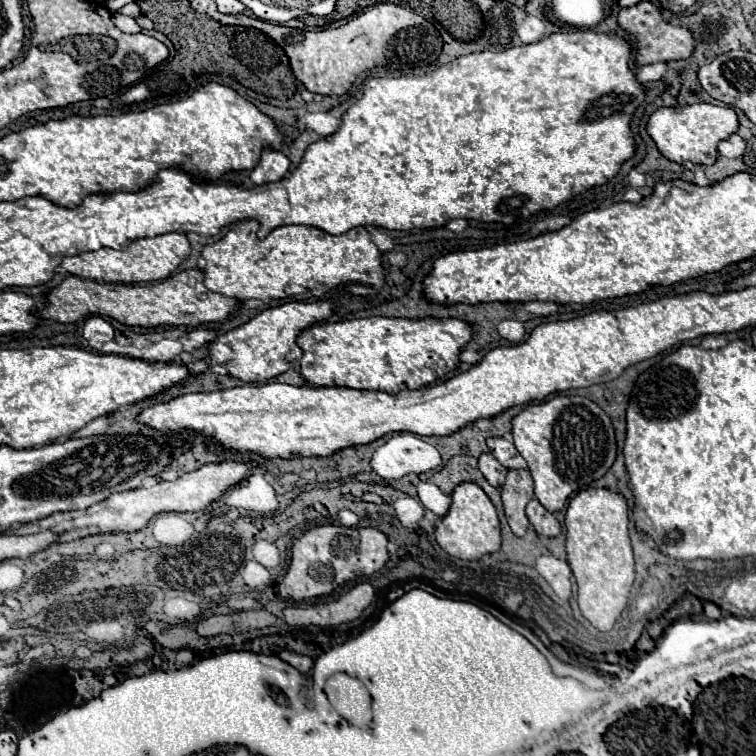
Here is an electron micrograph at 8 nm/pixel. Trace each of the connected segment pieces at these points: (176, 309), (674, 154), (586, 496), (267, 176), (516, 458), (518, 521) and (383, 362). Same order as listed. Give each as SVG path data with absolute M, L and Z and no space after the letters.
M198 268L182 270L162 282L152 284L106 284L68 276L58 288L48 294L50 304L42 310L44 318L56 322L78 322L88 316L110 316L126 326L156 328L156 326L190 326L214 324L232 318L240 310L238 298L226 298L210 292L204 286L204 272Z
M690 104L684 108L660 108L648 120L648 134L654 138L662 156L672 162L714 164L718 158L718 144L738 132L738 116L730 106L716 104Z
M608 488L580 490L566 510L566 552L578 584L580 612L598 630L612 630L628 604L634 584L634 554L628 522L626 498Z
M264 150L258 166L250 172L250 180L254 186L262 186L268 182L280 182L290 170L290 160L284 152Z
M492 436L486 440L486 444L490 448L490 454L494 454L494 458L506 468L526 468L526 460L520 456L512 440L506 440L502 436Z
M508 470L506 482L502 486L502 502L508 524L516 536L524 536L530 522L526 516L526 504L534 498L534 480L530 470Z
M360 318L360 320L342 320L326 322L304 330L298 336L298 346L302 348L300 374L308 386L314 388L354 388L354 390L378 390L388 394L398 394L400 390L418 390L426 384L432 384L446 374L458 368L458 354L464 344L472 338L472 330L462 320L406 320L406 318Z

